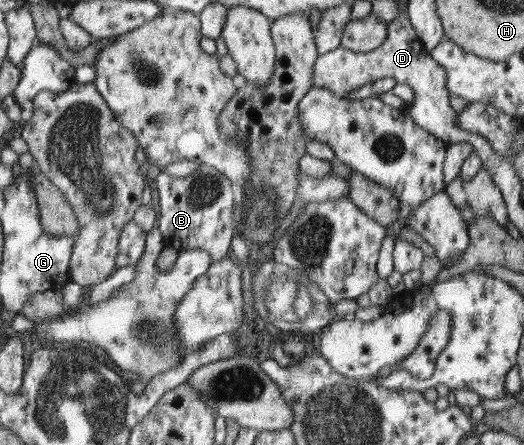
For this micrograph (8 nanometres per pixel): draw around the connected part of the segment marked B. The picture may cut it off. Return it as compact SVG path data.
M200 162L198 170L183 178L154 171L154 179L160 204L157 228L164 239L164 245L174 247L176 251L201 248L208 251L214 261L230 256L230 241L235 232L233 214L238 192L227 178L218 169Z

